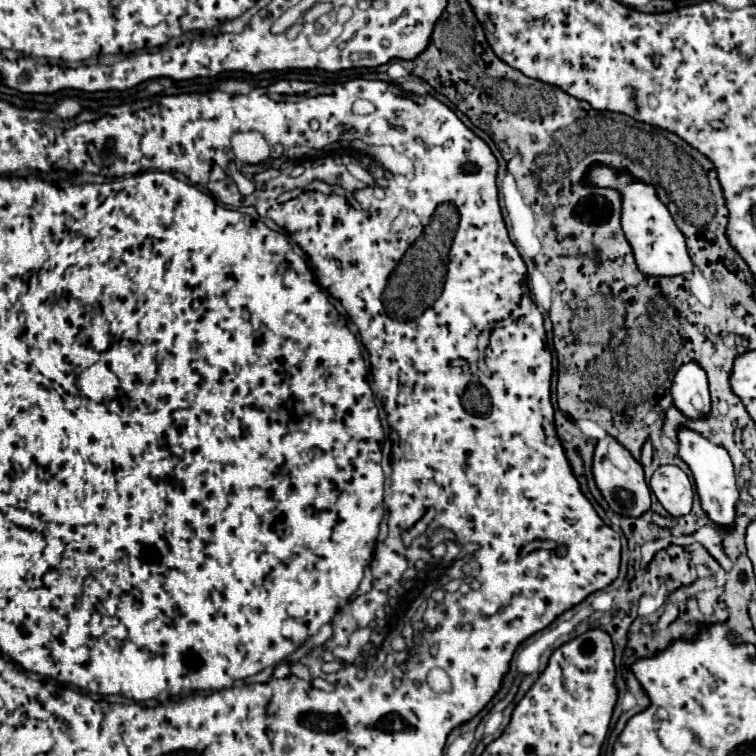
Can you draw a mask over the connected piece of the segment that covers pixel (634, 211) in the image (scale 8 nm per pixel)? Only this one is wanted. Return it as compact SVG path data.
M592 166L588 174L588 182L598 188L616 188L622 198L622 230L634 250L634 258L638 268L650 276L678 276L684 272L692 272L694 264L688 256L686 242L678 226L674 224L668 208L658 200L658 192L652 184L630 176L626 170L610 168L610 166Z

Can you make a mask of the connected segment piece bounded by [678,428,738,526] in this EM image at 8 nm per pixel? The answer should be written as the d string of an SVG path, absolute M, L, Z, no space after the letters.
M678 428L678 456L688 464L696 490L702 500L702 508L720 526L730 526L736 516L736 500L738 500L738 488L734 482L734 468L728 452L722 446L716 446L708 442L702 434L694 432L692 428Z

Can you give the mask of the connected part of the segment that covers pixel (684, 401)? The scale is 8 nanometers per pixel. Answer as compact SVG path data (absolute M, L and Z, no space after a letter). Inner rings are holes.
M686 362L678 368L672 382L672 402L688 418L702 418L710 412L706 372L700 364Z

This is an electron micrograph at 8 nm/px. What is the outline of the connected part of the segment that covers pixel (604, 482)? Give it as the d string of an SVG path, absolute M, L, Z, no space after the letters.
M606 436L604 440L598 440L594 448L594 460L592 460L592 474L596 480L598 490L602 492L608 506L622 516L642 516L650 508L650 490L644 482L642 466L632 458L632 454L612 436Z

